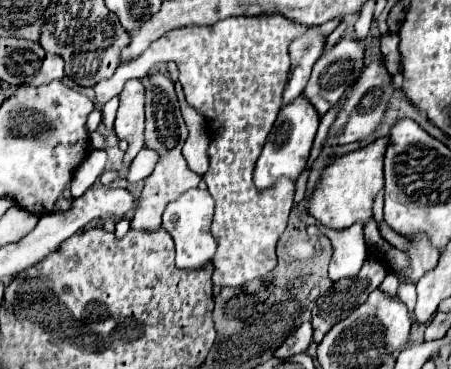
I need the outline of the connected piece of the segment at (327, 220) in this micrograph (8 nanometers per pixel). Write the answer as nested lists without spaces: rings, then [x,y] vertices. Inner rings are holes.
[[[387,137],[375,139],[367,147],[361,147],[353,153],[337,157],[329,163],[321,179],[317,181],[313,193],[309,195],[307,213],[319,223],[331,229],[347,229],[353,223],[367,223],[373,217],[373,199],[383,189],[383,153],[387,149]]]

